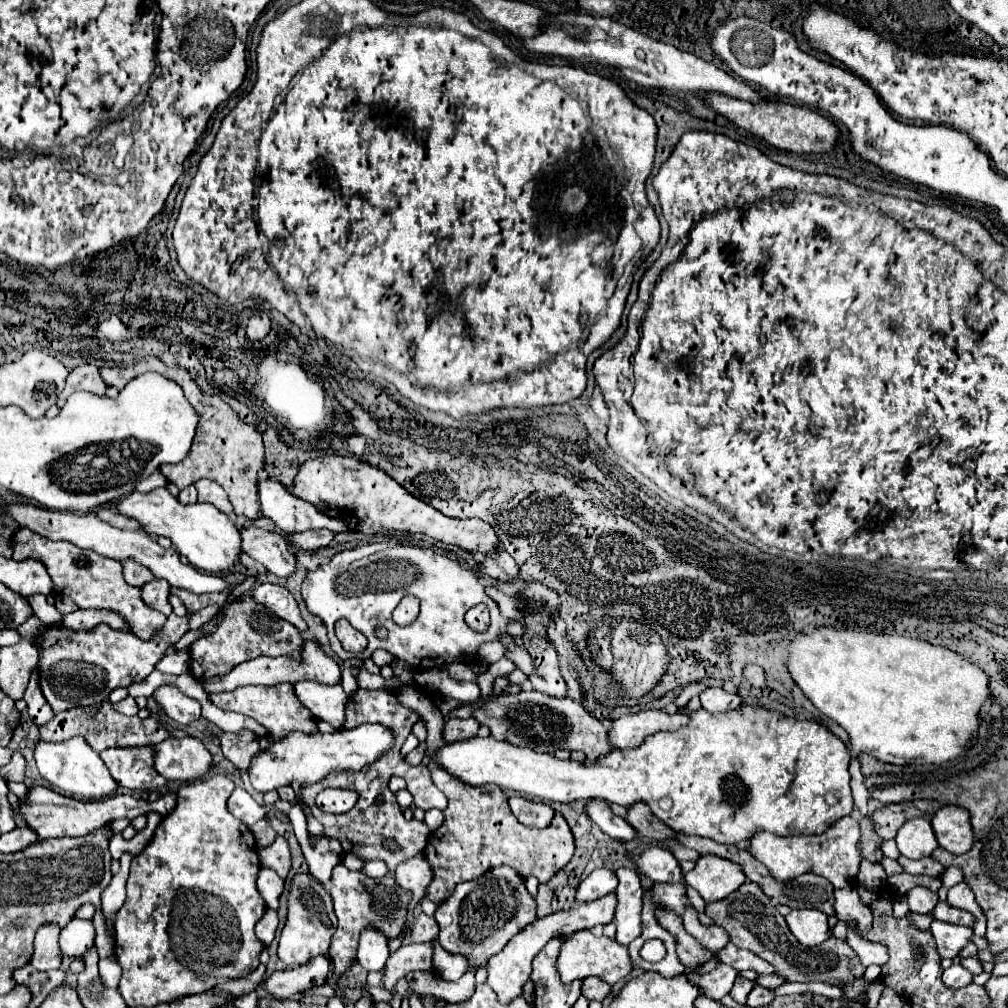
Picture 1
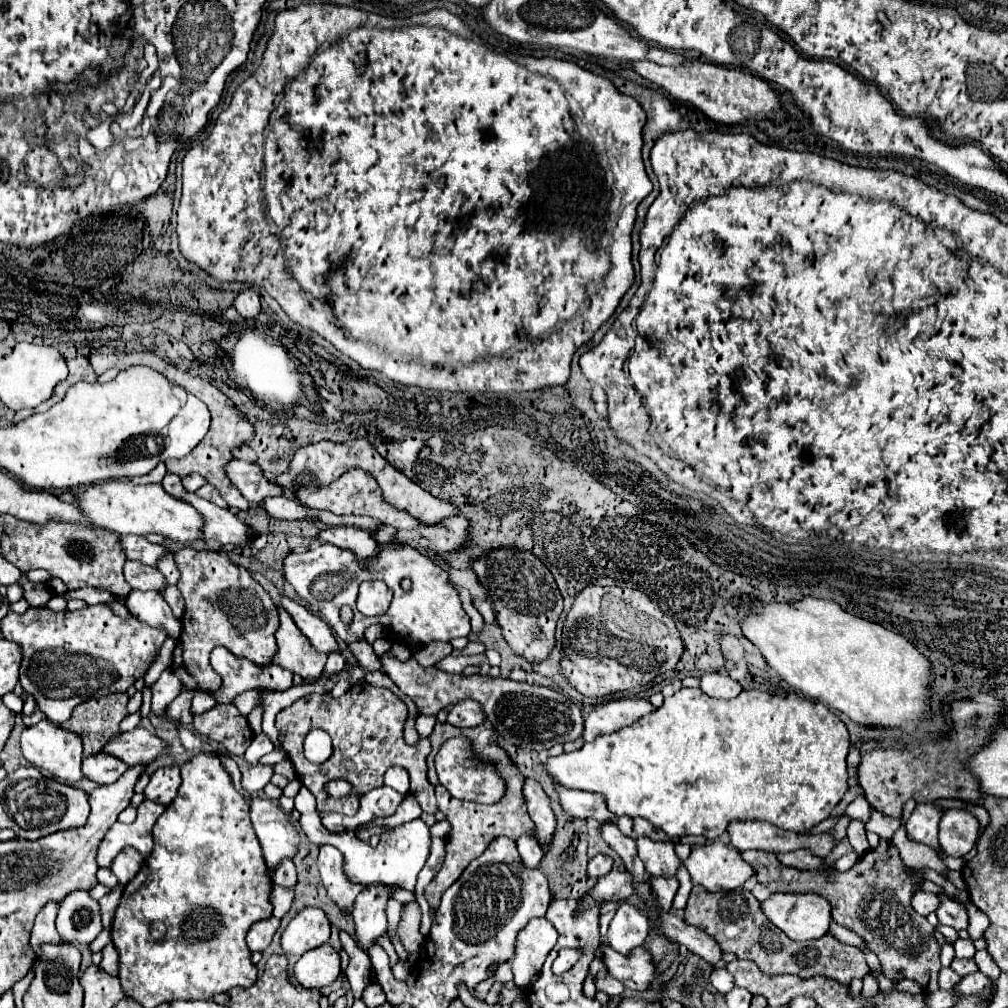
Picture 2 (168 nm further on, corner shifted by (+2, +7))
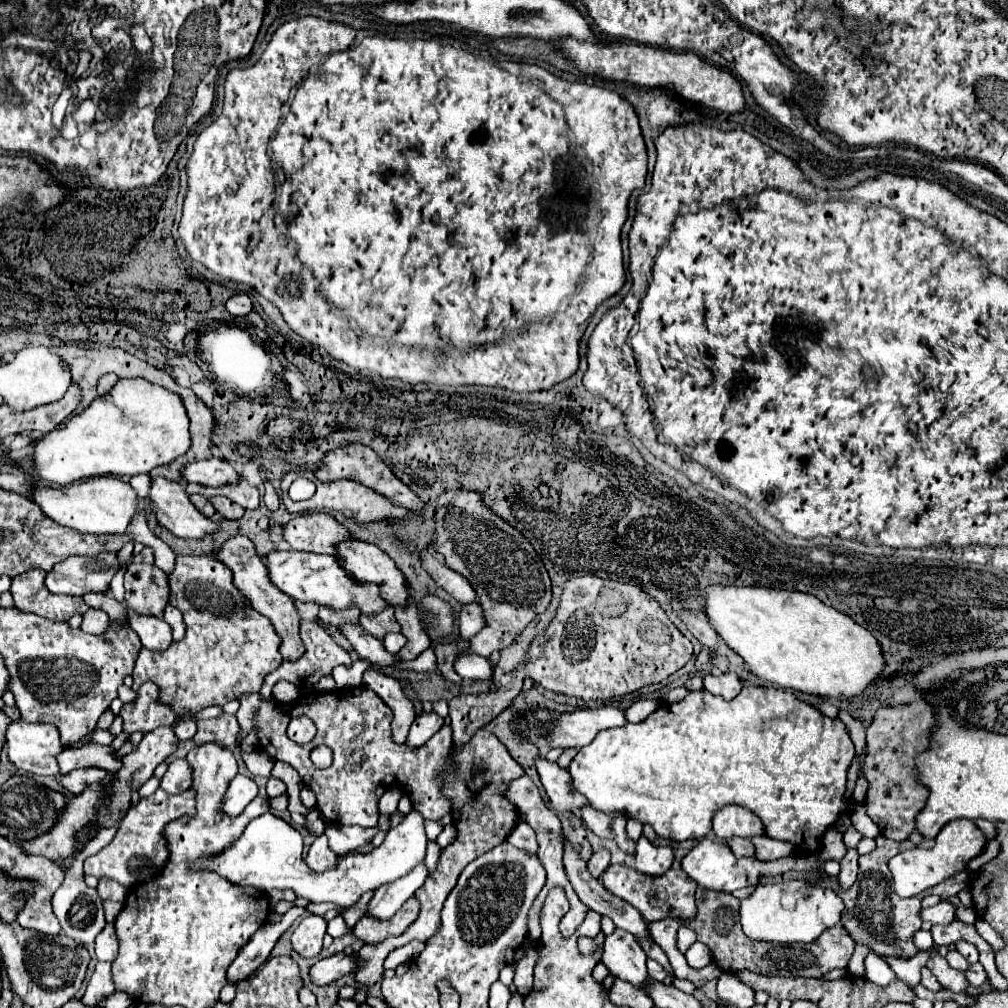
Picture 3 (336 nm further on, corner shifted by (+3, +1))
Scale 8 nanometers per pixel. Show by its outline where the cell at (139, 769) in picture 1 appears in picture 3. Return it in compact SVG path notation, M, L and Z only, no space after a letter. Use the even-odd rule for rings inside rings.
M90 767L90 769L76 769L76 771L70 771L68 775L62 777L62 785L70 791L70 793L82 793L88 785L92 783L100 783L108 777L106 771L102 769L96 769L96 767Z

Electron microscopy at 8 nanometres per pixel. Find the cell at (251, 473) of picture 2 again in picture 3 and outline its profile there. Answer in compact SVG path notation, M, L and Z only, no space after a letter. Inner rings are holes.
M204 459L188 463L184 467L184 479L200 485L222 487L222 485L236 485L240 481L240 475L230 463L222 459Z

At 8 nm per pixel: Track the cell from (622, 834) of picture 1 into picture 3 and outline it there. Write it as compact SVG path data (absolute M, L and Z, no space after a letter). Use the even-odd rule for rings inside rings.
M542 757L536 759L536 769L538 769L540 781L544 785L544 791L550 799L552 809L574 813L588 805L588 799L584 795L570 791L570 777L568 777L566 769L562 769L556 763L550 763Z

